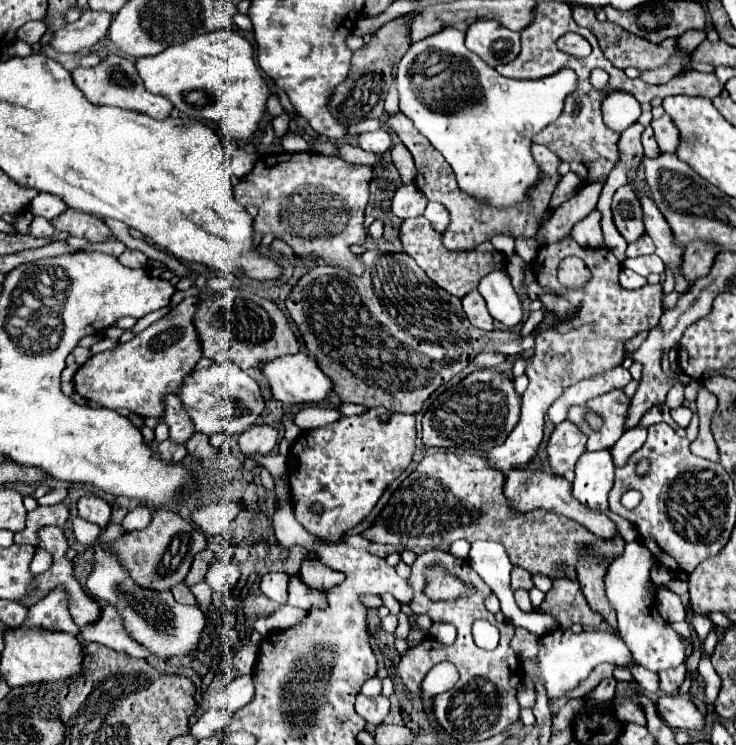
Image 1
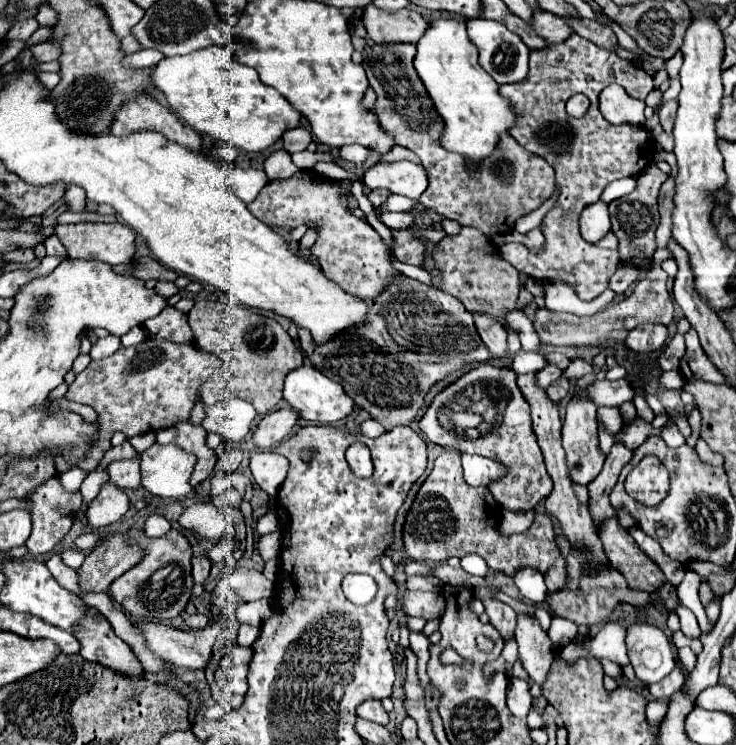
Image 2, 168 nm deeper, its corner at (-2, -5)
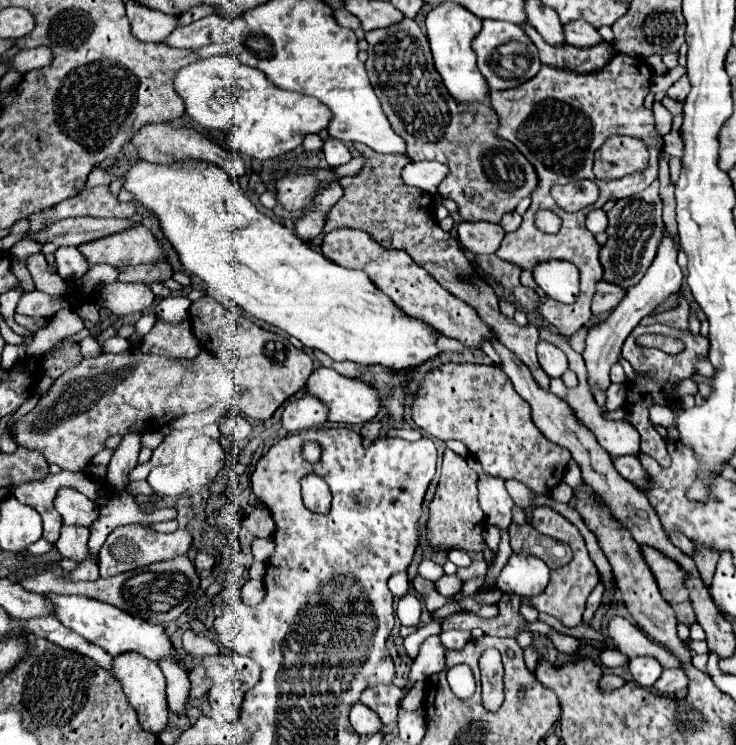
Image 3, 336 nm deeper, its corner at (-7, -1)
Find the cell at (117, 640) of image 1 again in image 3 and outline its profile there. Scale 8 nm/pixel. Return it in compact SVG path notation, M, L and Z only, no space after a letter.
M211 656L201 660L209 676L213 678L213 686L208 693L208 700L213 709L213 717L221 722L236 724L240 717L240 709L233 704L235 690L243 694L249 692L261 678L261 668L251 658L241 656Z

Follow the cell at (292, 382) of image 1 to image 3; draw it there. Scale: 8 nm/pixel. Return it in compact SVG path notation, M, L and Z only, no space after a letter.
M315 368L315 372L309 376L307 382L307 392L313 394L315 398L323 400L329 406L329 422L331 424L349 424L349 426L361 426L365 422L371 422L381 408L381 398L377 390L363 382L361 378L349 378L333 368Z

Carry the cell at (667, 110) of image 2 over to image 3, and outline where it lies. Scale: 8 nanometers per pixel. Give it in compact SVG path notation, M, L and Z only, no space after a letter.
M685 74L685 76L681 76L681 78L667 90L667 96L669 96L669 98L675 98L675 100L685 100L687 94L689 94L689 90L691 90L691 84L689 84L689 78L687 78L687 74Z

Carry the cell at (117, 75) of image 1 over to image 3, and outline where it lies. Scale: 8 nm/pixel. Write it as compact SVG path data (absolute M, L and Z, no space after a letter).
M165 122L161 124L151 124L145 126L141 132L135 134L135 138L131 140L133 146L137 148L137 154L153 164L173 164L173 162L187 162L187 160L195 160L195 162L209 162L221 170L225 170L229 174L229 178L237 180L241 176L245 176L245 164L239 158L237 152L233 150L223 150L221 146L217 146L215 142L211 142L209 138L201 136L199 132L195 132L193 128L183 128L183 130L173 130L171 126L167 126Z

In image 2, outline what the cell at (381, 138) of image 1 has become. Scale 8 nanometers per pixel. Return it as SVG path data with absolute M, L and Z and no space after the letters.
M350 144L350 146L342 146L338 156L340 156L342 160L348 160L348 162L360 166L360 164L364 164L366 158L370 156L370 148L362 146L362 144Z

